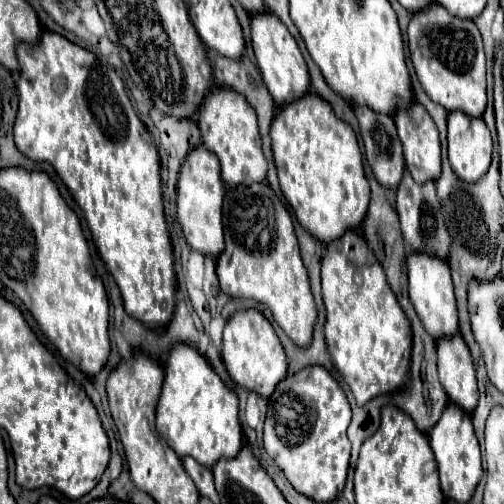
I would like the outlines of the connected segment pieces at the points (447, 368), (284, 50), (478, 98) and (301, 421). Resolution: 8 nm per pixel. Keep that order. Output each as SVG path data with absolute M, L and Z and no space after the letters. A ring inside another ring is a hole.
M461 335L441 337L437 341L437 357L439 357L439 381L447 391L449 399L471 413L477 405L477 379L475 367L469 353L467 343Z
M273 13L265 15L251 15L251 45L257 57L257 65L261 69L261 77L265 79L265 85L269 87L269 93L273 95L277 105L289 105L295 99L301 99L309 89L309 73L305 59L295 43L295 39L289 35L287 27L273 17Z
M431 3L427 9L411 15L407 39L411 61L425 93L447 111L463 111L467 115L481 117L487 105L487 83L485 53L477 25L471 19L453 17L439 3ZM415 49L419 49L419 53L415 53Z
M321 367L301 369L299 373L283 379L277 385L275 393L269 397L263 445L269 457L281 467L289 483L299 493L317 503L327 503L333 501L345 487L351 457L351 443L347 439L347 427L351 425L351 407L343 389L333 381L333 377L329 377L327 371L321 371L325 373L323 377L327 377L323 383L313 381L315 369ZM321 397L329 399L325 399L325 403L319 403Z

